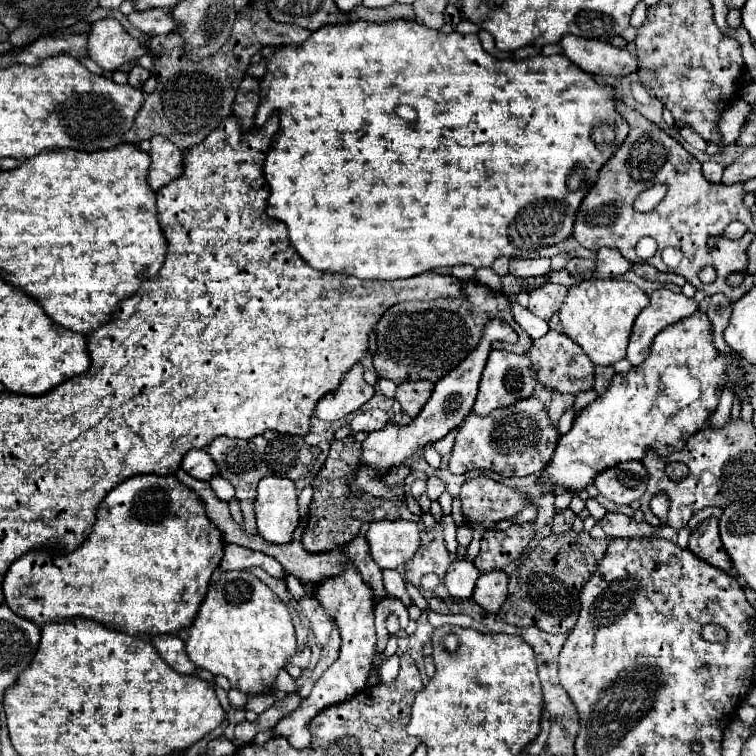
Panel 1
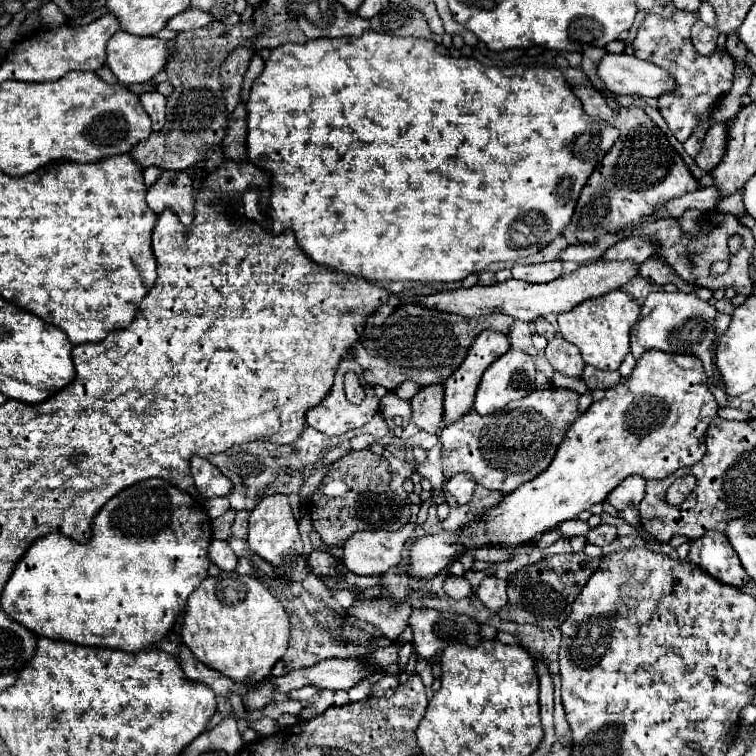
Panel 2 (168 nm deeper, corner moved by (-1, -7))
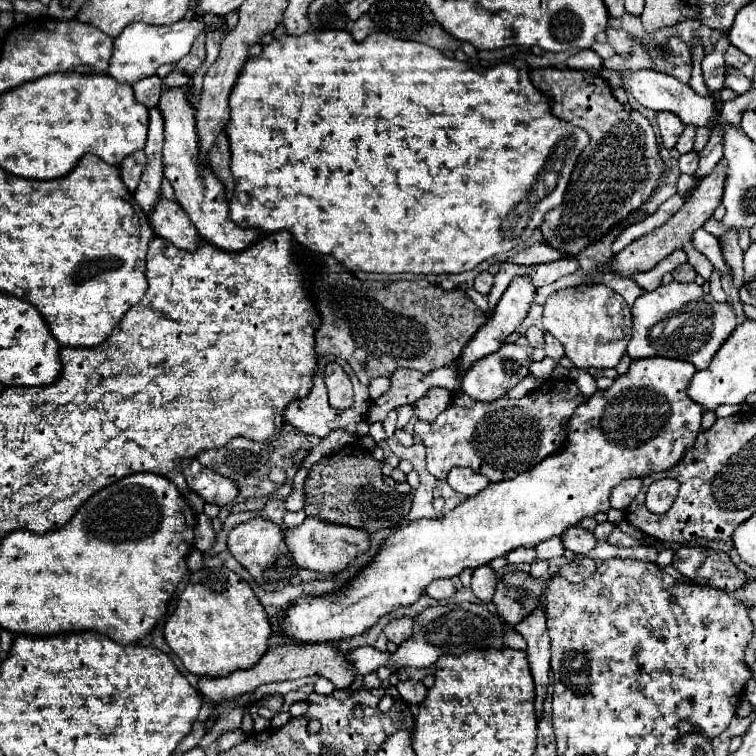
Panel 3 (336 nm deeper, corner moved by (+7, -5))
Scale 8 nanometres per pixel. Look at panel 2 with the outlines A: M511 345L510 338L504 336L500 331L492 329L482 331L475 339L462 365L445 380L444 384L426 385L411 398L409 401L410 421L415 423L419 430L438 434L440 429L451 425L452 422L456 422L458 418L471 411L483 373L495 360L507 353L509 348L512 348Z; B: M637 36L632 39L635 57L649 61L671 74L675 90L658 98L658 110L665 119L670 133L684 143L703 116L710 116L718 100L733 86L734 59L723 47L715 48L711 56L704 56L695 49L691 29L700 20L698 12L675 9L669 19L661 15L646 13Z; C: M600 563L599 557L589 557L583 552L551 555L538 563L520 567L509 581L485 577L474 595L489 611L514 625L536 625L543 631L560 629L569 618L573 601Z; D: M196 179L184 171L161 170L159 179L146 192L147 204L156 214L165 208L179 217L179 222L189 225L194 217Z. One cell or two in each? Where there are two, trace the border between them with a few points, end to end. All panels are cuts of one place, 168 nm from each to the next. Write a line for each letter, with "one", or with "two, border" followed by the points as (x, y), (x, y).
A: two, border (443, 384), (443, 408), (440, 428)
B: one
C: two, border (508, 581), (506, 603), (498, 613)
D: one

